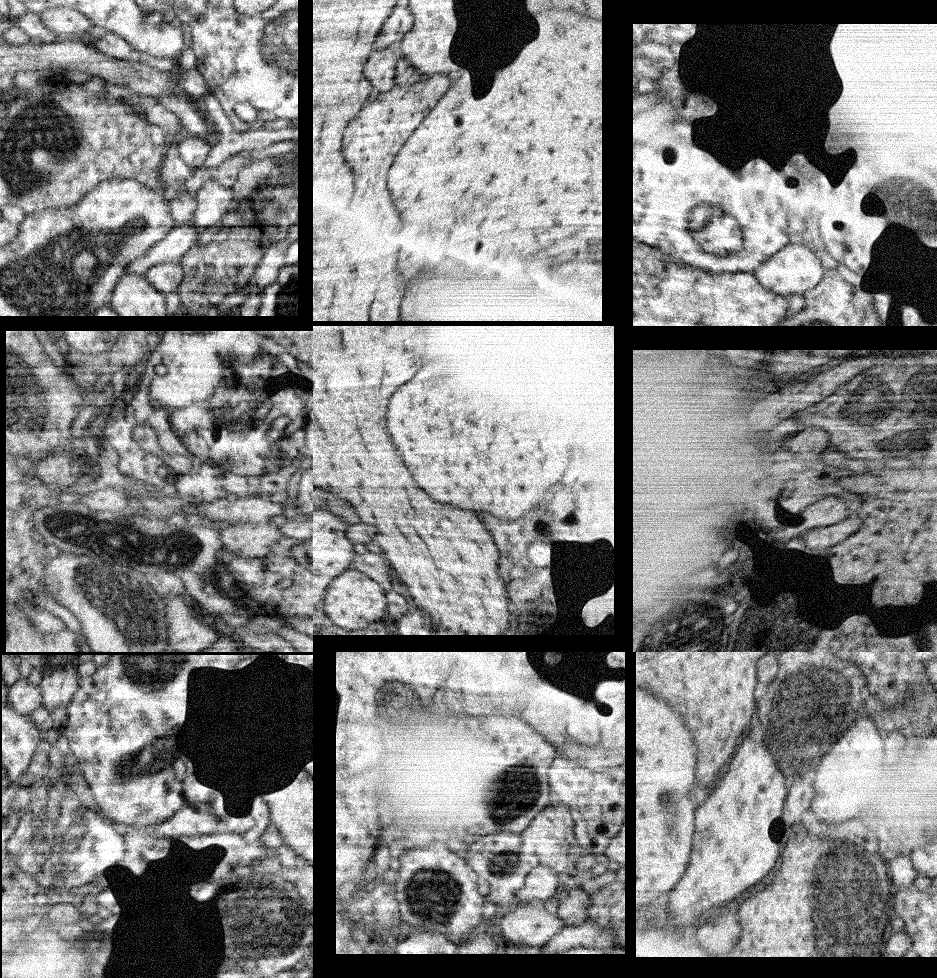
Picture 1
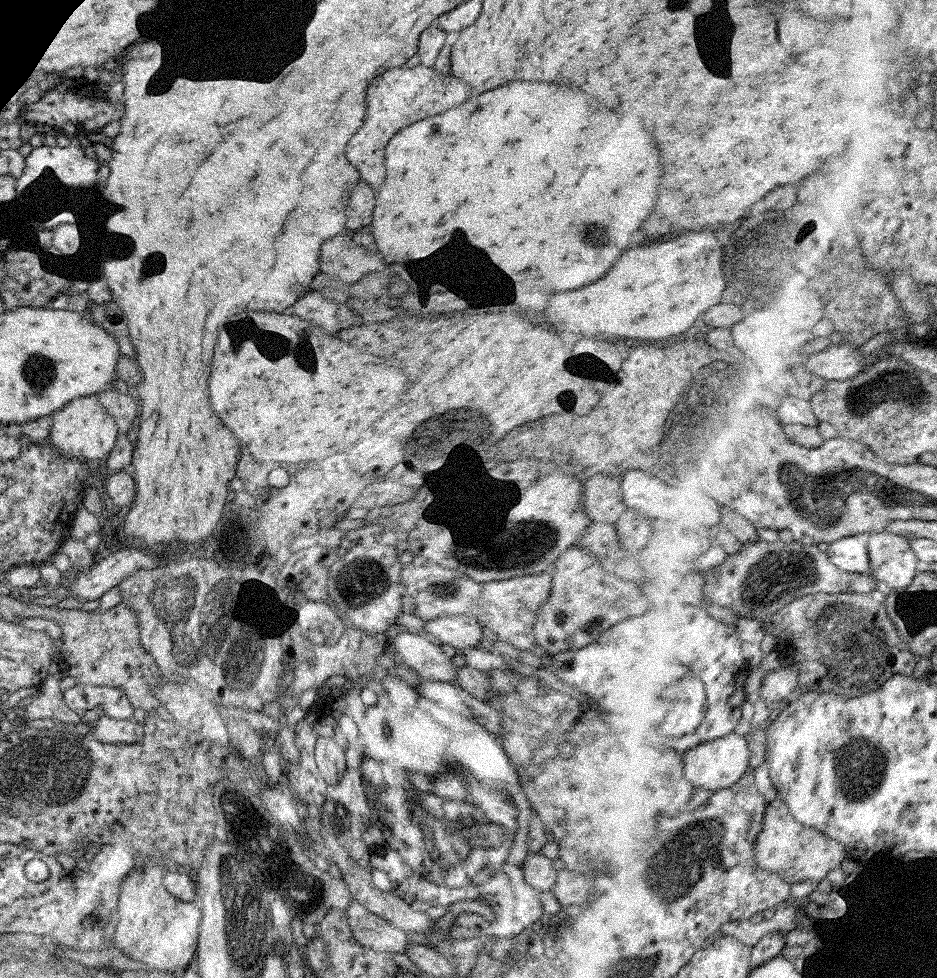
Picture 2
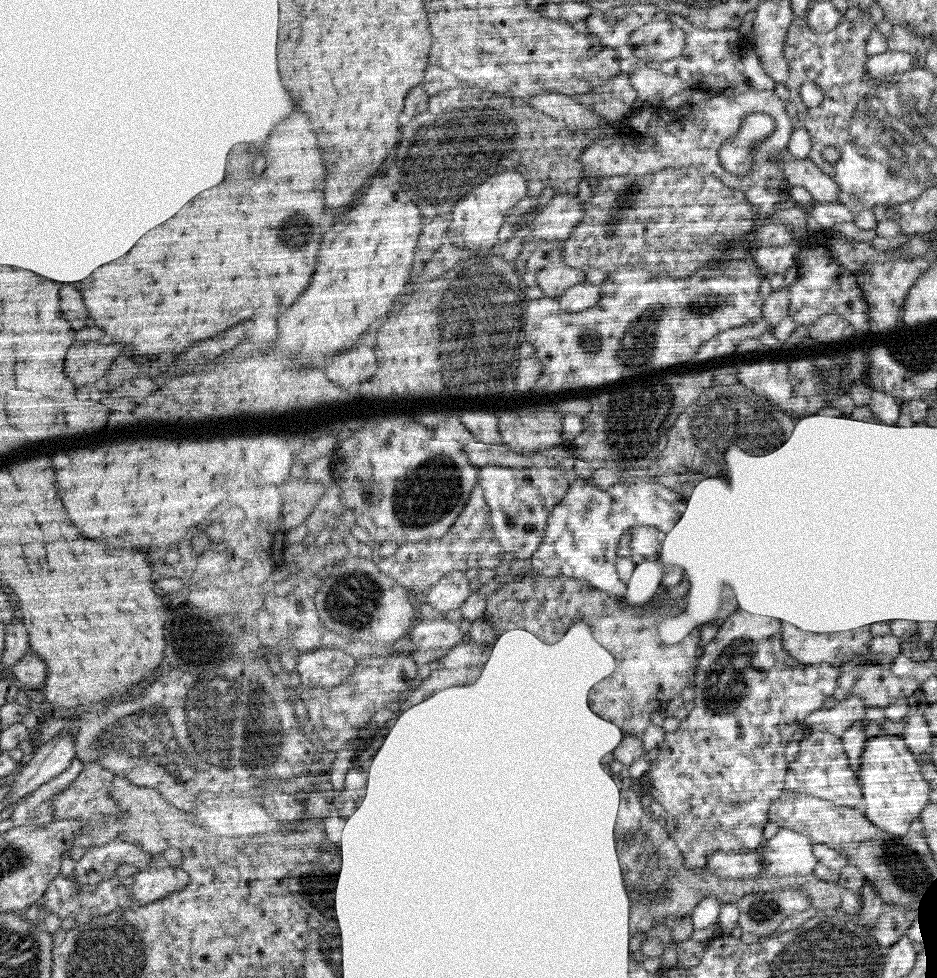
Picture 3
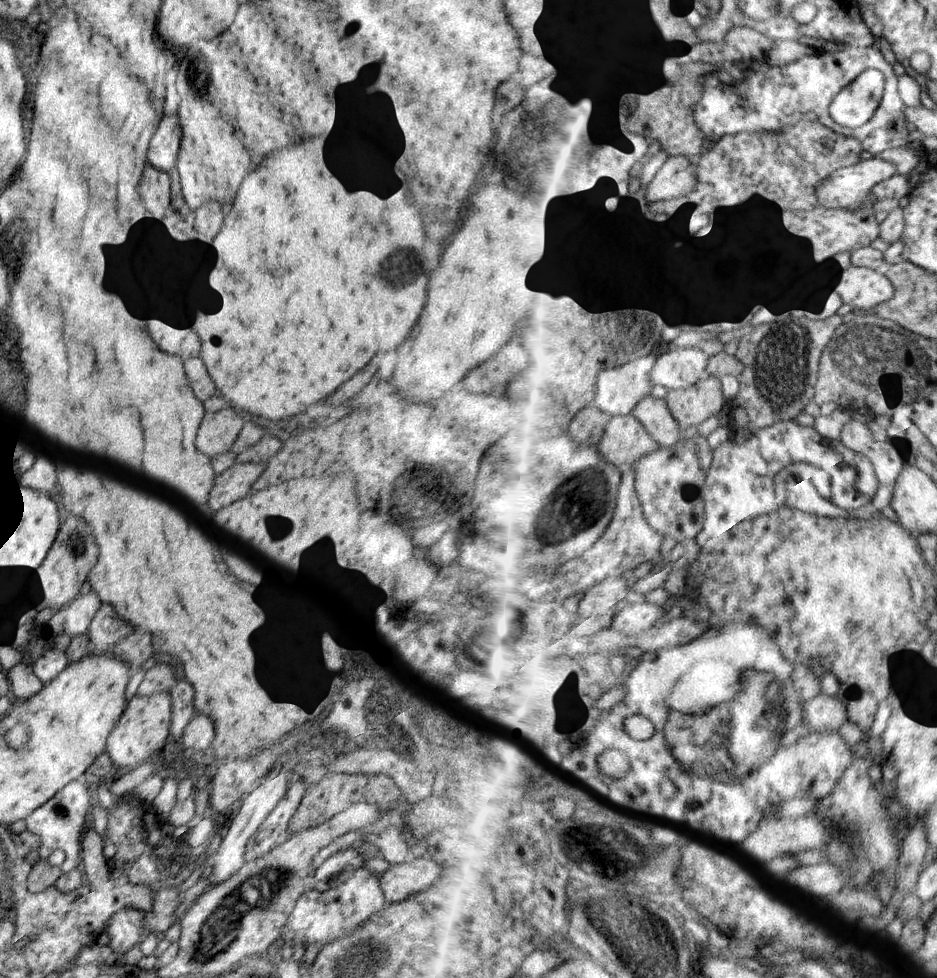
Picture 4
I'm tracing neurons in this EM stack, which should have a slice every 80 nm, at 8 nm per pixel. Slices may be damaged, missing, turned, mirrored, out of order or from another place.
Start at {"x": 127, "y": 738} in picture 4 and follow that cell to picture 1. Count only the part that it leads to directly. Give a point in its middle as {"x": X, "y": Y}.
{"x": 357, "y": 598}

